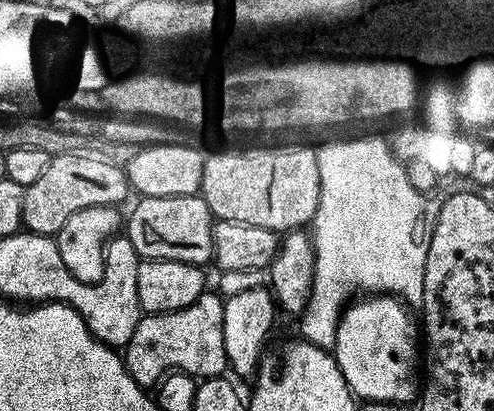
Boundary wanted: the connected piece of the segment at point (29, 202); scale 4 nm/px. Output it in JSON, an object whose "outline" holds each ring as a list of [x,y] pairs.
{"outline":[[[69,150],[61,156],[53,156],[46,170],[35,182],[25,188],[22,198],[23,227],[40,236],[55,237],[66,226],[66,218],[94,206],[120,206],[130,196],[128,173],[123,167],[99,160],[96,156],[80,156],[79,151]]]}

